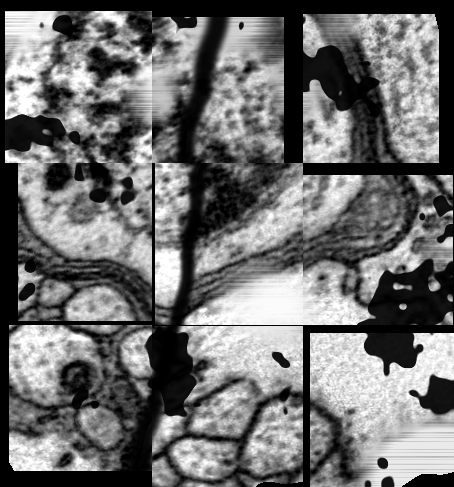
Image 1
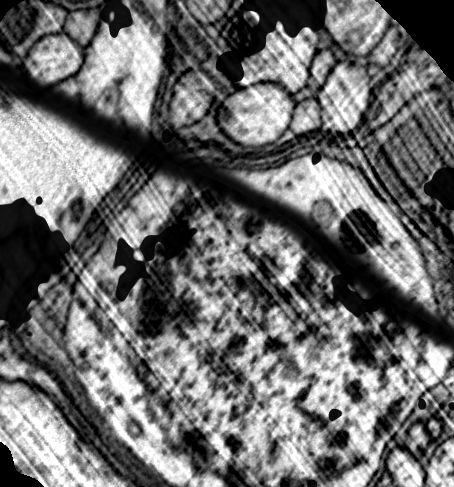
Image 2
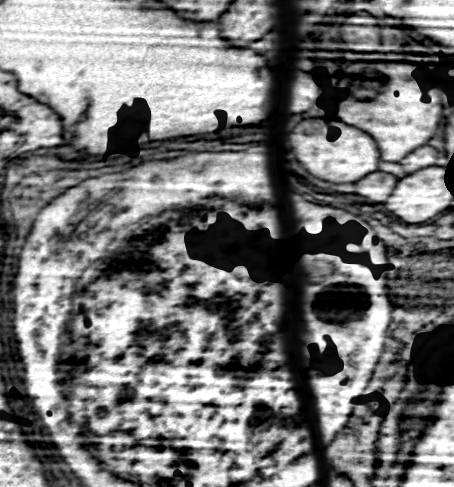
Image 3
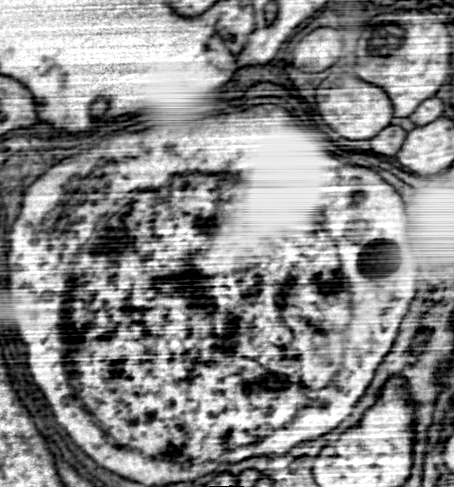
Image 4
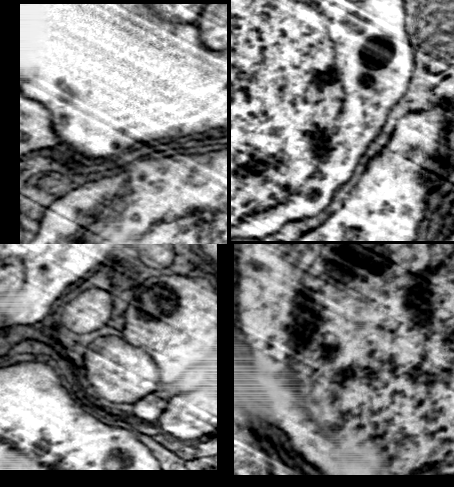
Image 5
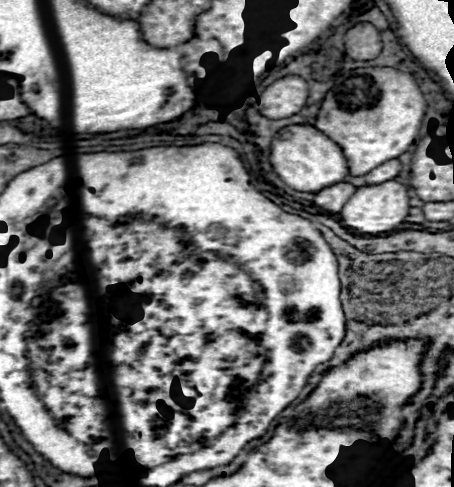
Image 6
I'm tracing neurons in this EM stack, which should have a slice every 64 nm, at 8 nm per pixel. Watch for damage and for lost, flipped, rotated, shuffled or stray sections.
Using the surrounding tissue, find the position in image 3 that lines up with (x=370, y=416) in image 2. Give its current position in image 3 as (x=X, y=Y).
(x=223, y=477)

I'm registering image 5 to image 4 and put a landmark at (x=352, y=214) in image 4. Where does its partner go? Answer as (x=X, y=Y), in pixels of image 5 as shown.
(x=353, y=6)

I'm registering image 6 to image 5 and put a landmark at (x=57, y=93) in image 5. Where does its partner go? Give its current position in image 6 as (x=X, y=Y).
(x=37, y=66)

